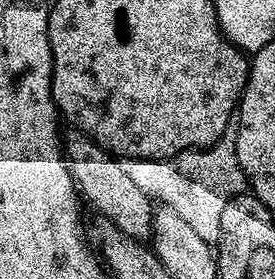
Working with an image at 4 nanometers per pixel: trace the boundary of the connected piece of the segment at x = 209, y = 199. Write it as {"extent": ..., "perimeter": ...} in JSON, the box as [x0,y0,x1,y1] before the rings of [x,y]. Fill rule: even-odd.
{"extent":[120,128,247,244],"perimeter":[[[233,128],[226,130],[223,137],[213,146],[183,150],[174,158],[122,158],[120,161],[127,176],[131,176],[132,182],[138,188],[147,192],[150,200],[174,210],[202,240],[207,240],[210,244],[216,244],[221,235],[223,208],[227,208],[229,201],[242,193],[247,186],[245,171],[241,169],[237,155],[237,131]]]}

